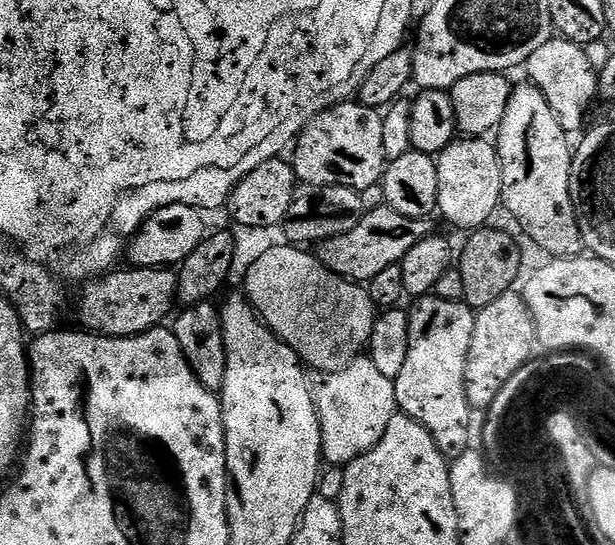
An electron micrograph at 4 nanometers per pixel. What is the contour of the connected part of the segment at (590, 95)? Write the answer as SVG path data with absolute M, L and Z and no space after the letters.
M554 35L547 43L543 43L543 47L539 47L539 51L535 51L535 55L529 57L528 69L528 80L541 90L551 111L555 111L563 131L570 135L580 134L586 128L585 112L592 107L593 100L599 97L597 73L587 61L584 48L560 35Z

